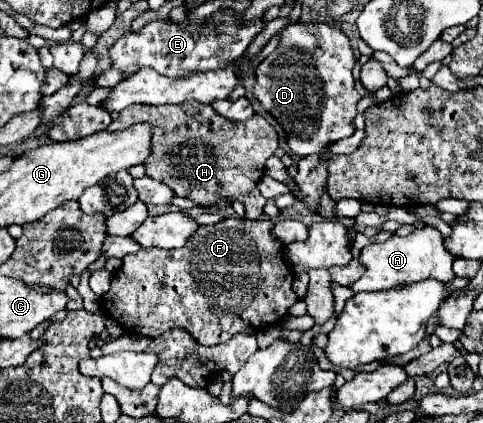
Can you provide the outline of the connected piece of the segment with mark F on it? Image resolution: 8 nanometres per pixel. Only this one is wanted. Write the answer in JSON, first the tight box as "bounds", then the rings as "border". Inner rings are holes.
{"bounds":[102,218,298,346],"border":[[[228,218],[228,220],[222,220],[214,226],[200,226],[198,232],[186,242],[186,246],[178,248],[178,250],[162,250],[162,248],[144,248],[144,250],[138,250],[136,254],[128,254],[122,262],[122,268],[118,272],[112,274],[112,286],[110,290],[102,296],[102,308],[104,312],[116,320],[126,332],[130,334],[142,334],[142,336],[160,336],[162,332],[170,330],[170,328],[184,328],[186,332],[190,332],[194,336],[194,340],[198,340],[202,346],[216,346],[216,344],[224,344],[228,342],[234,334],[238,334],[240,330],[246,330],[246,328],[253,328],[255,331],[262,331],[266,327],[280,321],[284,321],[288,317],[290,306],[298,300],[296,292],[292,290],[292,280],[294,280],[294,272],[290,270],[290,266],[286,264],[284,256],[282,256],[282,244],[278,240],[272,238],[270,234],[270,228],[272,228],[272,220],[244,220],[244,218]]]}

